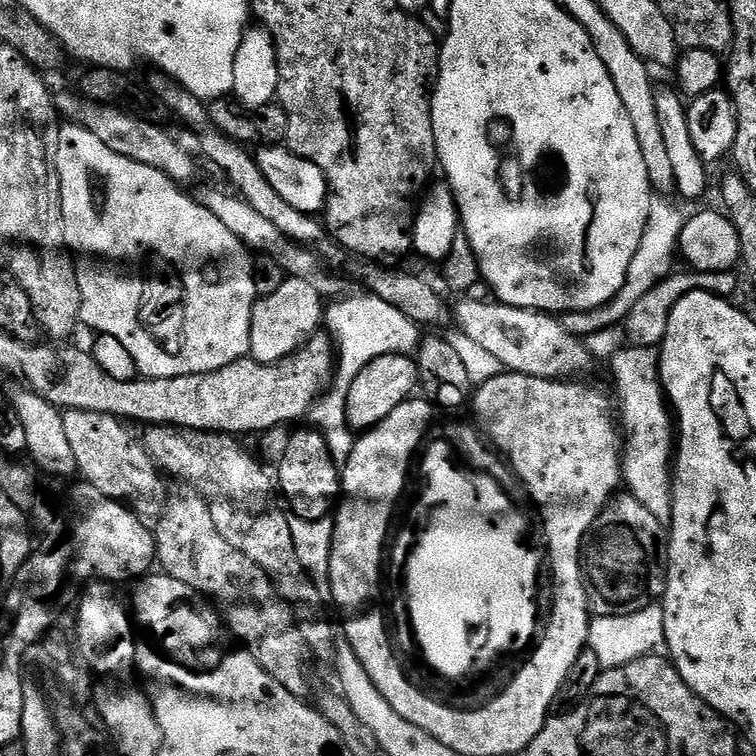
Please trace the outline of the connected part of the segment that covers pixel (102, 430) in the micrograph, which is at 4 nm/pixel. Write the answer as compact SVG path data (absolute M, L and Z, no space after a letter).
M70 408L64 412L64 425L66 439L74 449L77 473L87 483L106 494L106 498L125 504L141 518L159 517L166 503L165 477L144 449L143 443L137 437L135 440L121 421L114 416Z

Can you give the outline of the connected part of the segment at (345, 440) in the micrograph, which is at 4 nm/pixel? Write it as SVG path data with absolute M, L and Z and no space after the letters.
M371 294L336 298L326 308L326 328L334 341L336 375L330 387L312 406L311 427L323 433L330 454L337 465L343 466L350 458L354 443L354 433L348 428L346 418L347 392L364 366L384 354L415 353L421 339L421 325L396 310L394 306Z

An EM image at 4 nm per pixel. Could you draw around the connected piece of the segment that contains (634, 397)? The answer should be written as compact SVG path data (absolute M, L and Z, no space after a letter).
M625 346L622 350L618 350L618 354L614 354L610 361L612 367L612 380L616 383L616 396L620 399L620 408L618 404L618 412L621 412L619 423L622 425L622 436L626 441L626 447L622 452L622 484L627 495L638 498L638 502L642 502L642 506L646 506L646 510L650 510L650 514L654 514L654 518L658 518L658 522L665 526L671 525L672 522L672 465L674 463L674 418L670 413L669 407L666 405L666 397L664 388L660 385L660 353L656 348L638 348L635 346Z

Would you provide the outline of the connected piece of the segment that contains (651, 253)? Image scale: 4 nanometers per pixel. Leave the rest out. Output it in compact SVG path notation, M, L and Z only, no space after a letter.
M653 197L650 206L646 229L643 230L642 241L638 244L638 251L630 261L626 279L618 294L608 304L588 312L569 312L561 317L561 324L572 336L586 337L598 333L599 330L617 327L623 323L635 303L652 290L658 282L673 273L674 258L677 259L681 230L684 228L685 217L670 202L667 197Z

